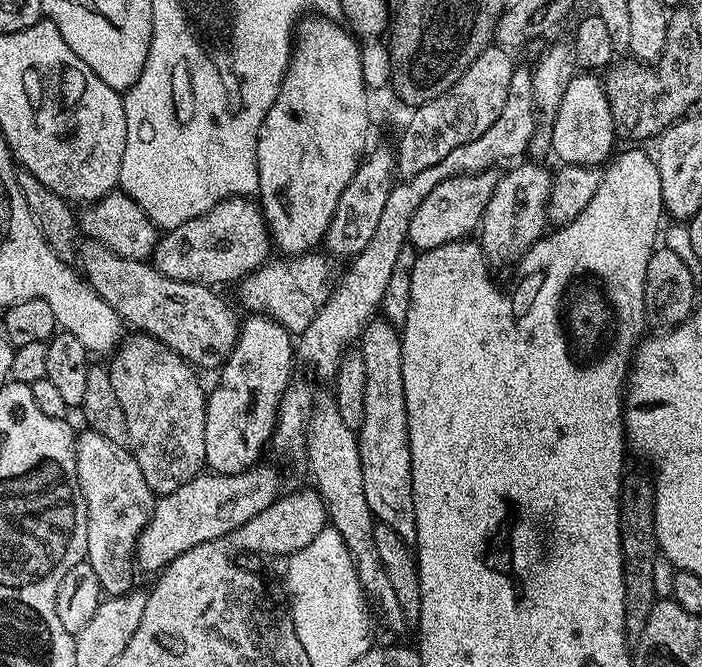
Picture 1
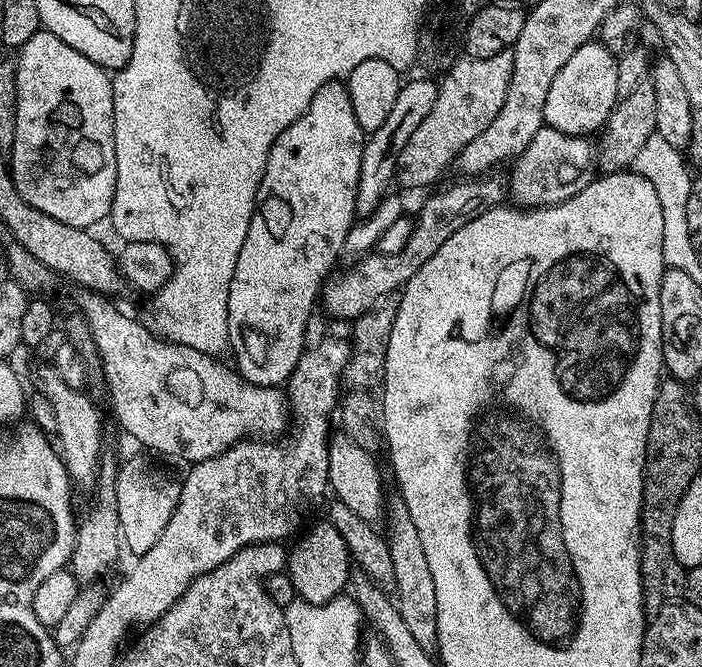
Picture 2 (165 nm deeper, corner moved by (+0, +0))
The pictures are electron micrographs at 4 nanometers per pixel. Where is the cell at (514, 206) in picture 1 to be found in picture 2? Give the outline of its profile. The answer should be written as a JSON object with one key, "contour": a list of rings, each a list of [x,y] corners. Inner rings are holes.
{"contour":[[[545,126],[534,134],[530,146],[522,150],[511,168],[512,181],[509,179],[506,184],[511,199],[513,196],[521,208],[548,208],[574,198],[574,194],[592,183],[598,172],[598,148],[589,137],[562,134],[562,130]]]}

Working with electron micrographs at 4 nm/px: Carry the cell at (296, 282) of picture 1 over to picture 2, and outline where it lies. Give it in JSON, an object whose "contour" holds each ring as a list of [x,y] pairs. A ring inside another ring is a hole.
{"contour":[[[496,174],[459,179],[446,185],[441,192],[434,193],[421,206],[420,217],[415,217],[410,238],[406,246],[398,250],[398,254],[362,256],[353,263],[356,264],[353,268],[345,270],[344,276],[333,275],[322,289],[322,308],[324,304],[330,315],[345,322],[357,320],[362,314],[366,314],[366,310],[370,310],[370,306],[374,306],[374,302],[378,302],[378,298],[391,292],[399,293],[410,282],[410,278],[418,274],[419,268],[433,256],[434,250],[438,250],[438,246],[442,246],[442,242],[450,238],[450,234],[462,230],[466,222],[478,218],[478,214],[482,214],[487,208],[499,208],[505,203],[506,184]]]}

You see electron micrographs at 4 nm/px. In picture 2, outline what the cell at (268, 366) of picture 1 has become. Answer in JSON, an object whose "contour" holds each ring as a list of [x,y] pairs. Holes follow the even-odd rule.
{"contour":[[[330,82],[322,86],[314,94],[310,106],[274,142],[274,146],[268,155],[266,170],[260,180],[260,188],[256,191],[256,208],[252,211],[252,221],[250,230],[246,234],[246,242],[242,242],[242,250],[238,253],[238,266],[234,266],[234,278],[230,278],[230,290],[228,291],[228,342],[231,355],[236,355],[234,361],[244,379],[249,380],[251,384],[261,384],[267,388],[283,385],[292,377],[294,366],[298,366],[300,353],[306,347],[304,335],[308,332],[308,319],[312,316],[312,307],[317,307],[318,301],[322,296],[322,289],[329,279],[332,267],[336,264],[336,259],[341,259],[346,234],[352,229],[358,217],[356,215],[356,195],[358,194],[358,178],[362,170],[362,154],[364,153],[365,132],[358,126],[358,118],[354,118],[354,106],[350,106],[347,87],[340,82]]]}

